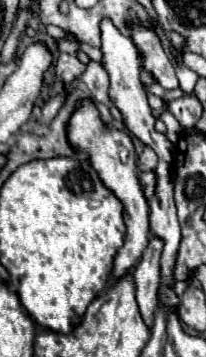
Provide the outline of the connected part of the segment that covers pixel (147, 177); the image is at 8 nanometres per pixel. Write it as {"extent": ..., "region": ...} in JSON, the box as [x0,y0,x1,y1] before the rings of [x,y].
{"extent":[140,171,156,199],"region":[[[154,171],[140,173],[140,185],[144,189],[144,195],[150,199],[154,195],[154,189],[156,189],[156,175],[154,175]]]}

